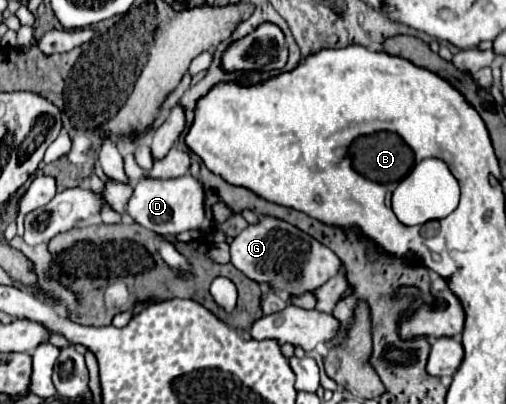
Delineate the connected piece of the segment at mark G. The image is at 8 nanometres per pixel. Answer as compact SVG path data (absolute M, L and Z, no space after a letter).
M262 215L256 225L248 225L246 229L242 229L230 243L230 255L230 261L236 269L240 269L256 283L266 283L286 301L288 295L314 291L318 287L316 283L324 283L338 271L342 271L340 259L326 245L306 235L298 227L270 215Z

